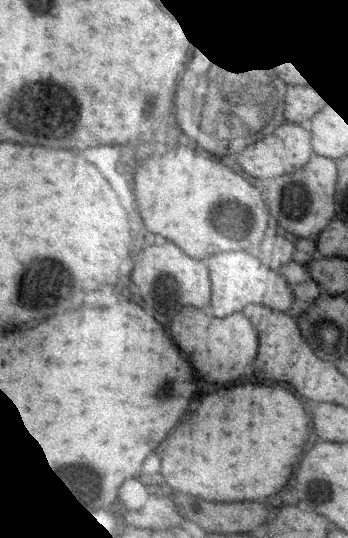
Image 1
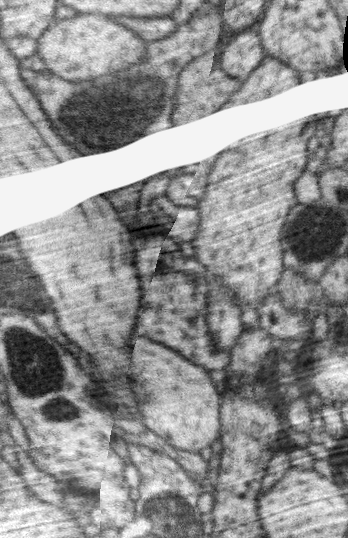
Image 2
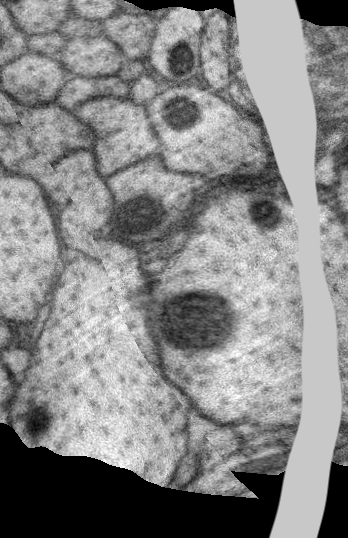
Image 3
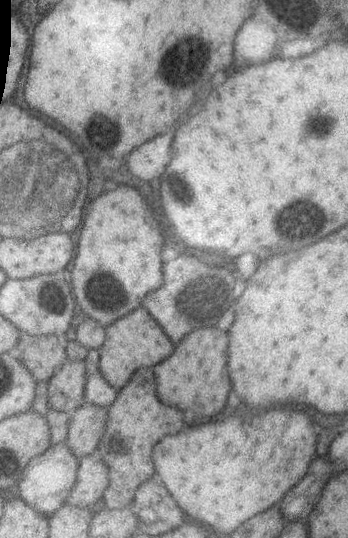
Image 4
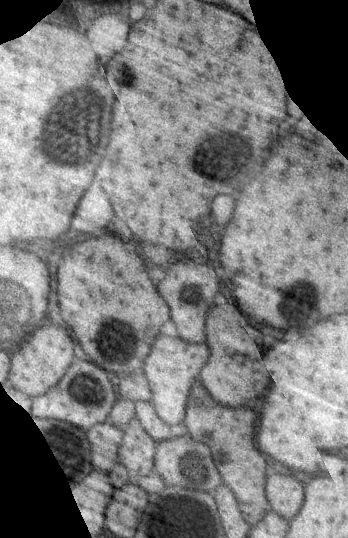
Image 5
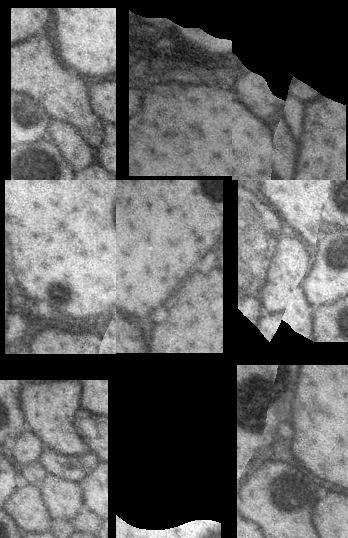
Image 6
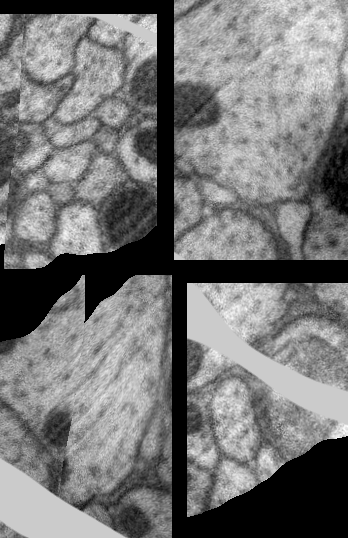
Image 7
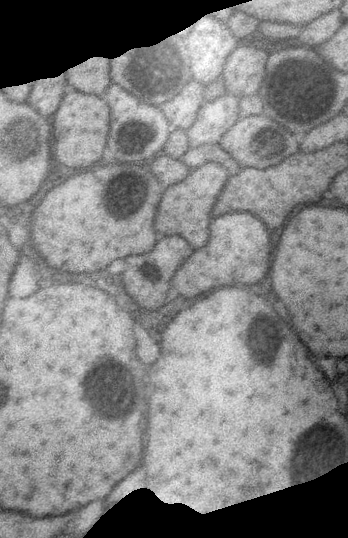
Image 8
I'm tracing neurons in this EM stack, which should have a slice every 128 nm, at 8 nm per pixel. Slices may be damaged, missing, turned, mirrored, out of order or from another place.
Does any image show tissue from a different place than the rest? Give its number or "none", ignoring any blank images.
2

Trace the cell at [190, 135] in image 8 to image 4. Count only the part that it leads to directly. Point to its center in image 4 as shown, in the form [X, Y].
[66, 390]

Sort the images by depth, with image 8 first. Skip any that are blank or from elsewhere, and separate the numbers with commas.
8, 5, 7, 1, 6, 3, 4

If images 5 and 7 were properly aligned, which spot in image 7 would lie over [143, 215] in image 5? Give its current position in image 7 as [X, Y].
[253, 181]

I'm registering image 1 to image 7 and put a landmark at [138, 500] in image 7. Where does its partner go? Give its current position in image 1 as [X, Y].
[145, 286]

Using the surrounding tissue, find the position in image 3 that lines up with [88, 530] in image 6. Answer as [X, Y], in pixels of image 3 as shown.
[46, 38]

